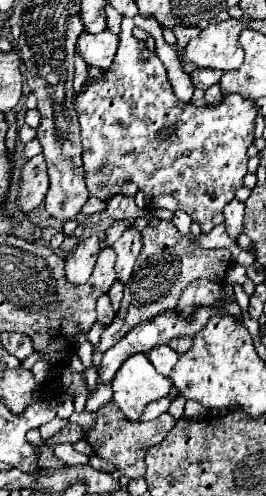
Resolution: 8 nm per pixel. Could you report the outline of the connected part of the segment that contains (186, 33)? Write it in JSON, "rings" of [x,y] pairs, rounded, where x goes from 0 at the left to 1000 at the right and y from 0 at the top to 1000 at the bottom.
{"rings":[[[665,52],[665,56],[650,56],[650,69],[665,73],[665,97],[703,89],[703,81],[733,77],[748,65],[756,65],[748,52]]]}

